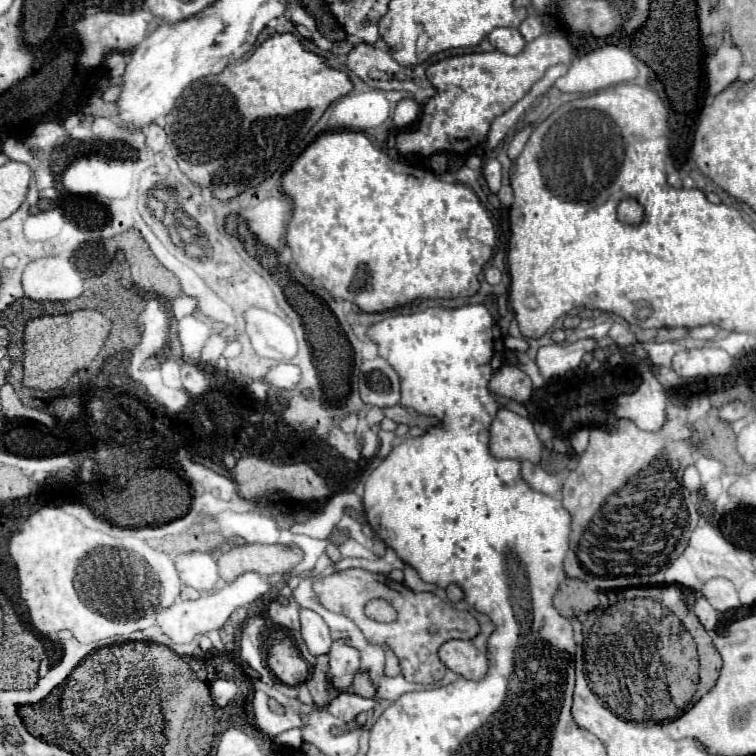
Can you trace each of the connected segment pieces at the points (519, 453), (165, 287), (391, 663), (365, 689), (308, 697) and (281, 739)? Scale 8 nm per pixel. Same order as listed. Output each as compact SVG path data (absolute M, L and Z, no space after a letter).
M506 408L498 410L490 424L490 454L496 458L530 460L532 464L538 464L540 452L542 442L538 440L532 422Z
M128 230L112 240L106 240L104 248L110 254L110 258L118 250L124 252L126 262L132 270L130 280L138 290L154 292L156 296L166 300L174 300L176 296L182 294L178 278L154 258L154 254L150 252L148 244L144 242L138 230Z
M384 648L384 650L386 650L386 668L384 668L384 674L386 676L398 676L400 674L400 666L398 666L396 654L390 648Z
M356 674L354 684L352 684L352 688L350 688L348 692L360 694L360 696L366 696L366 698L372 698L372 696L376 694L376 688L374 688L374 684L368 680L366 674Z
M318 656L318 666L310 671L310 678L300 686L300 700L306 704L328 704L338 690L326 686L326 672L328 672L328 656Z
M294 728L283 732L274 738L278 744L286 745L294 749L299 749L303 744L302 729Z

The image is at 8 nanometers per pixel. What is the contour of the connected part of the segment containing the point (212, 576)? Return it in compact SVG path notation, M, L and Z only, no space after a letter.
M190 552L174 558L174 564L180 572L180 580L186 586L192 586L200 592L216 588L218 582L218 564L216 558L208 552Z

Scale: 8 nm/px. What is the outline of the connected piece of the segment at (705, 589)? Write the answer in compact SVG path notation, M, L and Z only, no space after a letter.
M716 578L716 580L706 582L702 586L702 594L708 598L708 602L718 612L726 612L726 610L742 606L738 600L738 594L734 590L734 584L730 580L724 580L724 578Z

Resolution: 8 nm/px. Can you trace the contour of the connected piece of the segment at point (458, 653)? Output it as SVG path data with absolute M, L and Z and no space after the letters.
M450 640L438 650L440 660L452 672L468 678L480 680L488 672L488 658L470 640Z

